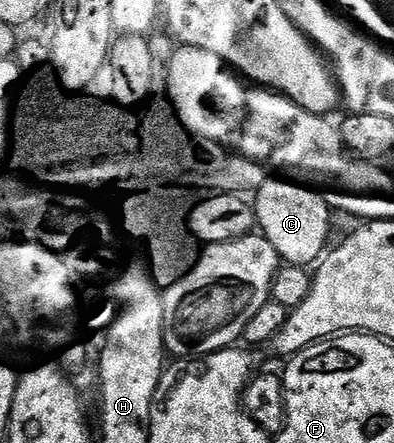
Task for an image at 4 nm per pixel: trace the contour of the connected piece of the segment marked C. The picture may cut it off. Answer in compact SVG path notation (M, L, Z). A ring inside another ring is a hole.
M264 180L254 194L253 208L262 236L273 243L280 258L288 266L311 267L324 256L328 248L333 210L322 192L303 185L294 185L291 181Z

